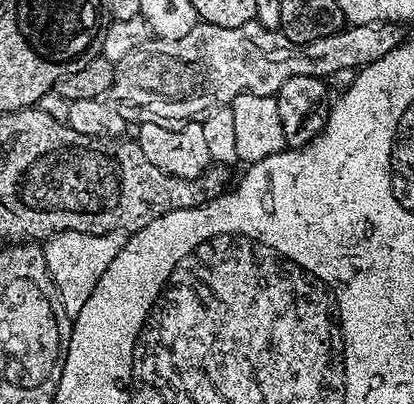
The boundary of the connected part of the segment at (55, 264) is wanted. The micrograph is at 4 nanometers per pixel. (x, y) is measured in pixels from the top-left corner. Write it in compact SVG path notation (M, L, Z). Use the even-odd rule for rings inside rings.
M60 232L57 236L49 236L43 245L46 266L56 284L58 294L62 298L62 306L66 314L76 317L86 306L86 298L98 286L102 274L118 258L118 250L122 250L126 239L123 232L107 232L106 234L86 234L85 232Z

